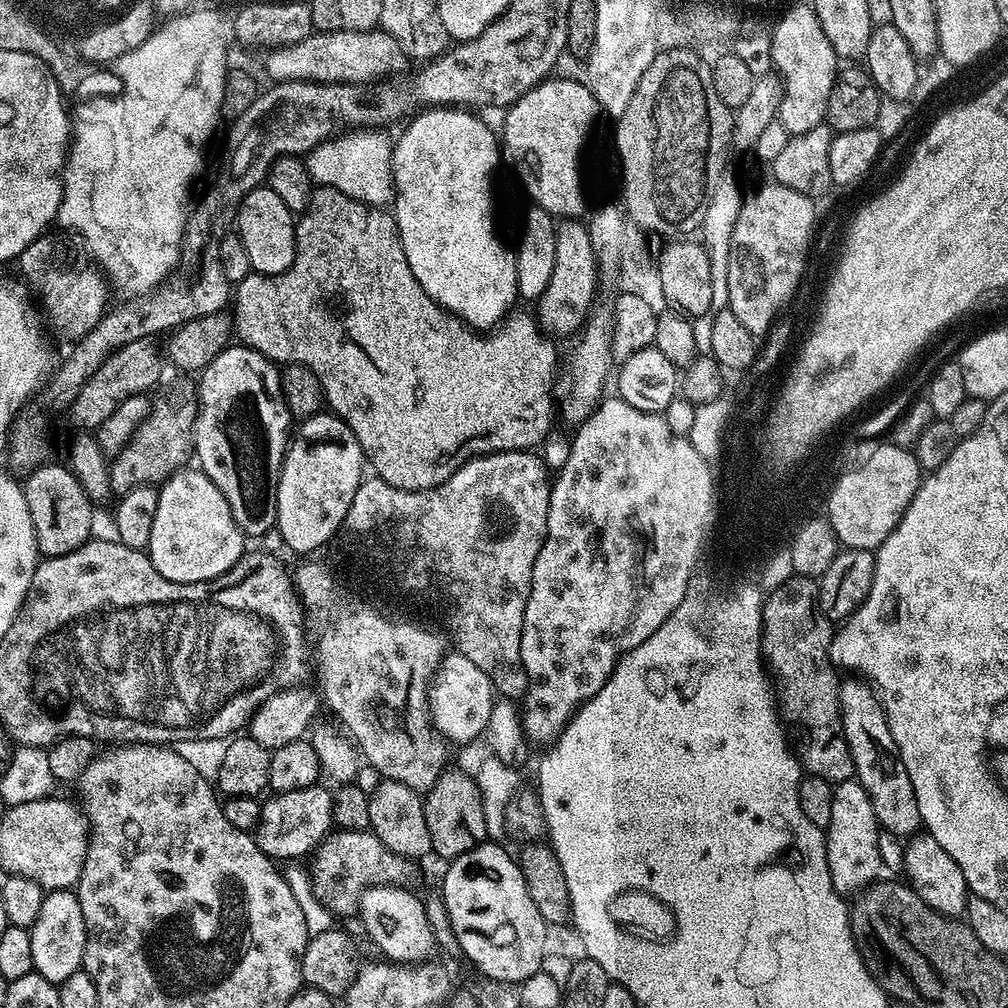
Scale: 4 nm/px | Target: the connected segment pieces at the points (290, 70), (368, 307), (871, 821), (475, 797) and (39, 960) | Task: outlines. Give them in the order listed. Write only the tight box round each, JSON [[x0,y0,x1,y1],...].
[[264,32,394,84],[230,186,558,492],[826,778,884,894],[423,770,489,862],[30,891,88,986]]

